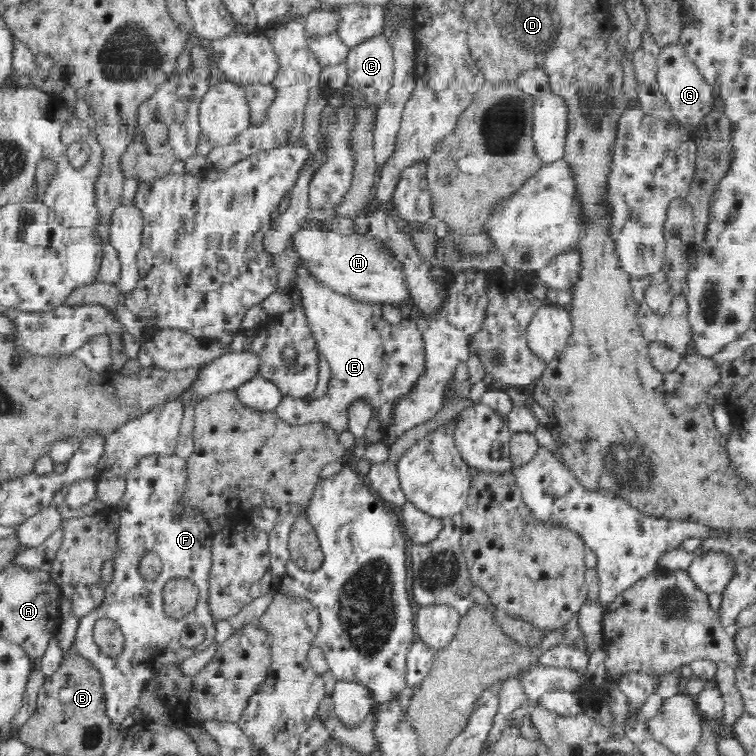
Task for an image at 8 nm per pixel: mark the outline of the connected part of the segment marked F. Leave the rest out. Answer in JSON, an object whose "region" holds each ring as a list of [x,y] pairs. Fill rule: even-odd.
{"region":[[[154,455],[141,458],[124,478],[127,488],[117,505],[118,548],[112,558],[112,580],[106,586],[102,604],[92,610],[90,618],[82,617],[77,627],[74,647],[102,675],[107,715],[116,723],[129,722],[132,710],[140,702],[140,692],[161,668],[180,664],[189,656],[206,650],[214,641],[216,623],[208,607],[208,572],[215,532],[201,510],[181,506],[190,485],[187,466],[187,459],[178,455]],[[146,553],[158,555],[162,563],[161,572],[153,581],[146,580],[139,571],[140,561]],[[172,579],[192,581],[199,590],[194,610],[178,619],[168,616],[164,608],[163,588]],[[97,618],[110,618],[120,626],[124,643],[116,658],[101,653],[94,642],[92,633]],[[192,624],[206,630],[205,639],[196,647],[183,647],[180,643],[182,630]]]}

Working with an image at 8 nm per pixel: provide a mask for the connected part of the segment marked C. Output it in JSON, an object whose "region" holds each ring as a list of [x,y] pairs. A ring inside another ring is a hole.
{"region":[[[382,32],[366,38],[349,50],[347,86],[358,90],[360,100],[381,105],[391,87],[393,62],[391,40]]]}

